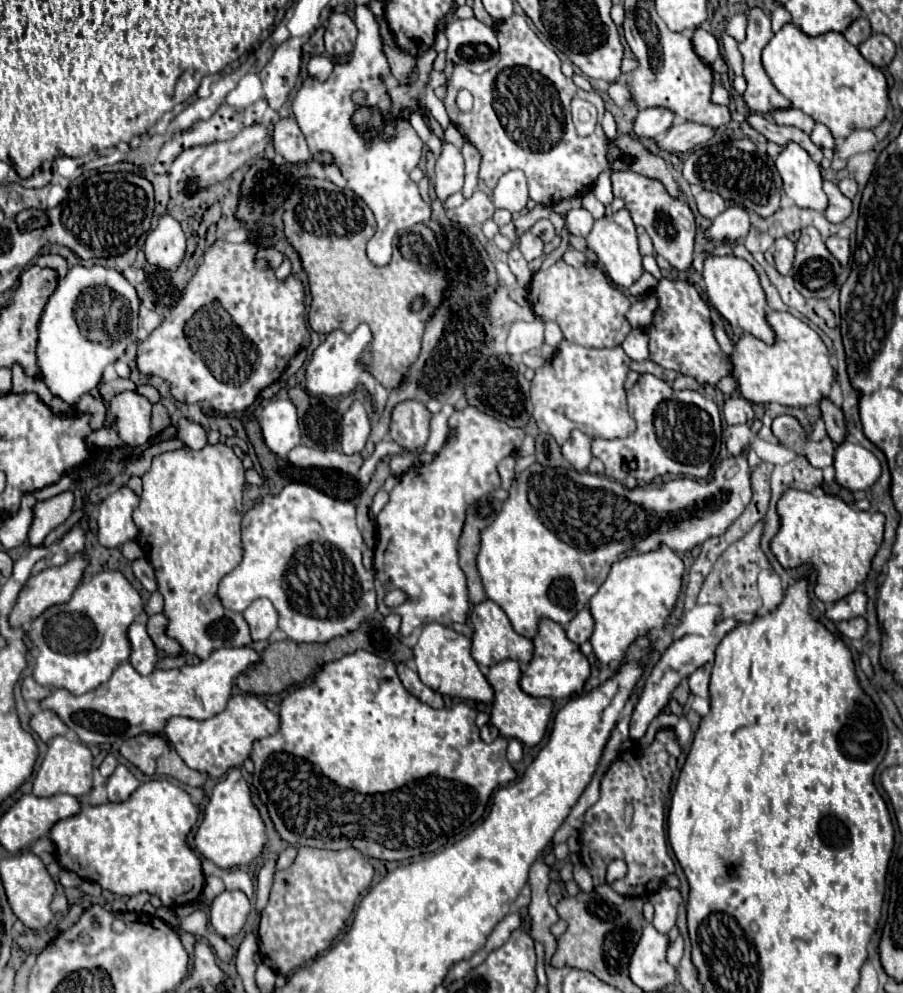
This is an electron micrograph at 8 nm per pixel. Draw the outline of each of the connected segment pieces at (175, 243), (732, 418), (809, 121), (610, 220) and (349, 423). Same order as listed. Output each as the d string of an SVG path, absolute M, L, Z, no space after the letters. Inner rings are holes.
M162 215L158 227L146 235L144 253L148 263L166 271L176 271L186 253L186 237L180 223L170 215Z
M730 397L724 403L724 419L728 425L740 425L740 423L750 423L754 419L754 409L752 403L746 401L744 397Z
M790 107L790 109L778 109L778 111L774 111L770 117L772 117L778 125L794 125L794 127L802 129L804 133L812 133L812 129L814 129L814 125L816 125L812 117L808 117L806 113L802 113L800 109L794 109L794 107Z
M620 209L618 213L612 213L610 217L598 219L590 231L590 235L586 237L588 249L596 253L598 261L604 265L604 271L608 275L608 279L620 287L620 289L628 289L634 281L640 279L640 275L644 273L642 267L642 255L638 253L638 239L636 239L636 227L632 223L632 217L626 209Z
M354 401L352 407L344 413L341 421L340 442L346 455L360 453L370 435L370 421L366 409L360 401Z

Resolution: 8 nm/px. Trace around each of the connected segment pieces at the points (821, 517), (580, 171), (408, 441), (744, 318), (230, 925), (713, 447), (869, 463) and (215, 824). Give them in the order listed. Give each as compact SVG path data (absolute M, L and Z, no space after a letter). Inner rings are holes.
M818 487L811 492L786 491L778 501L778 515L780 531L772 539L772 553L782 567L794 567L794 563L814 563L820 573L814 593L826 605L844 599L868 577L872 559L884 535L882 513L854 509Z
M512 15L496 25L496 35L500 41L500 63L492 67L490 71L482 75L474 75L466 67L456 65L452 79L448 81L448 95L444 99L444 107L448 111L448 117L454 125L462 127L466 139L480 151L482 155L482 167L480 167L480 179L494 189L498 179L512 169L520 169L526 173L528 179L528 192L530 199L540 205L554 205L562 199L572 199L584 195L588 189L594 187L598 175L608 169L606 161L606 137L602 131L602 125L596 125L596 131L588 137L578 137L572 117L570 117L570 101L574 97L584 97L598 109L598 121L602 121L604 113L604 101L596 91L582 91L578 89L572 79L564 77L560 71L560 59L558 55L548 49L540 37L528 27L526 19L520 15ZM460 89L468 89L474 95L474 107L470 113L462 113L456 107L456 93Z
M408 399L392 411L390 437L408 451L424 447L430 437L430 419L432 413L426 409L424 403Z
M734 255L726 257L708 257L704 261L704 281L706 281L706 297L710 305L732 325L742 329L742 333L750 333L756 339L772 345L774 331L766 321L766 293L760 285L760 277L754 267L746 259L738 259Z
M224 891L210 907L210 923L220 937L230 939L242 931L250 911L252 905L242 891Z
M640 375L640 379L636 381L636 385L628 391L628 411L634 417L634 421L638 423L636 433L632 433L630 437L624 439L616 439L612 443L608 443L606 439L594 439L592 441L592 455L598 457L604 467L606 467L606 475L610 479L622 481L626 475L632 475L640 481L652 481L654 477L662 477L666 473L672 475L692 475L696 479L700 477L708 477L712 471L712 465L720 453L720 411L718 405L704 397L698 391L674 391L670 385L666 385L662 379L656 379L654 375ZM636 461L636 469L632 471L624 471L620 465Z
M850 439L836 447L834 469L836 481L850 491L868 489L880 477L880 461L876 455Z
M232 769L224 781L220 781L210 797L210 803L204 813L204 821L196 833L198 851L214 861L222 869L236 869L250 865L266 845L266 825L260 817L260 811L252 803L250 787L242 777L240 769Z

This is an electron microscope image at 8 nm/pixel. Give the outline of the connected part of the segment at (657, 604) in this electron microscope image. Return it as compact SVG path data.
M660 545L658 551L636 553L612 565L606 581L590 599L590 611L596 621L590 643L600 663L622 661L626 649L638 637L650 635L652 631L660 631L666 627L666 621L672 615L676 599L680 595L682 575L682 559L664 545Z

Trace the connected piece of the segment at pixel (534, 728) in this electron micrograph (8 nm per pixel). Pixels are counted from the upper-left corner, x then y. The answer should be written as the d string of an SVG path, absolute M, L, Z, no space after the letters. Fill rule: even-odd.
M502 661L488 671L488 681L494 689L494 701L492 701L492 713L490 713L490 723L500 729L504 737L512 737L522 741L528 747L536 747L548 729L548 721L552 717L554 703L552 699L540 699L524 693L520 689L520 677L522 677L522 667L518 661Z

